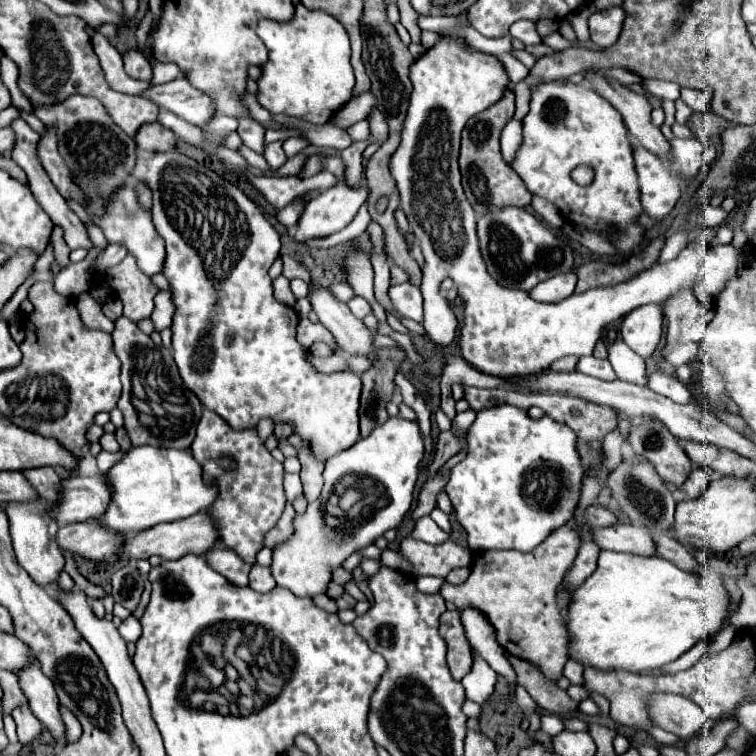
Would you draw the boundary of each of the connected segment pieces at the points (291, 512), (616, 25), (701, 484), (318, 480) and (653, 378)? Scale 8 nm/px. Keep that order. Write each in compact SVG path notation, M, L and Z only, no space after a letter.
M286 502L284 514L280 516L278 526L276 526L276 528L272 528L272 530L266 534L266 538L264 538L264 546L274 548L276 544L284 542L284 540L292 534L292 520L294 520L294 516L296 516L295 509L290 502Z
M612 6L592 14L588 20L590 40L602 48L612 46L618 40L618 34L622 30L622 20L624 20L622 6Z
M694 466L690 476L686 478L686 482L680 486L690 498L696 498L698 494L702 494L706 490L706 486L710 484L710 478L714 476L712 468L706 466Z
M292 434L288 440L298 450L298 460L302 464L300 478L302 478L302 486L304 486L304 496L308 498L308 502L312 502L312 500L316 500L320 496L320 490L324 486L324 478L322 478L324 462L314 458L310 446L298 434Z
M652 372L648 376L648 388L654 390L656 394L662 394L662 396L670 398L672 402L678 402L678 404L688 404L690 398L692 398L688 388L680 380L670 378L662 372Z

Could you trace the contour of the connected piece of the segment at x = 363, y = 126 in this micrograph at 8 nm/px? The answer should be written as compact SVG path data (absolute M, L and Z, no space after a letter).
M362 120L362 122L354 124L354 126L350 126L348 134L350 134L352 140L364 140L364 138L368 138L368 122Z

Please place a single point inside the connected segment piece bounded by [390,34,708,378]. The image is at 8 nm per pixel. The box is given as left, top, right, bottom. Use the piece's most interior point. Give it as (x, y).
(505, 332)

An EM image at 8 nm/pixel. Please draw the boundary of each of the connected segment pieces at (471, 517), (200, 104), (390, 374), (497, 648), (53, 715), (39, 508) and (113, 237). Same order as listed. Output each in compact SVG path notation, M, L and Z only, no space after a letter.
M510 404L480 410L468 430L468 456L450 472L446 492L452 500L458 522L468 532L468 546L484 550L534 550L554 530L564 526L580 500L582 466L576 454L578 438L566 426L552 418L532 420L526 410Z
M176 78L168 84L154 84L144 92L144 98L200 128L204 128L212 116L216 116L214 100L194 88L186 78Z
M380 348L378 356L382 366L366 370L362 374L362 396L360 396L360 436L366 438L376 426L388 420L386 402L394 392L394 360L400 364L406 358L404 350Z
M462 610L462 624L472 648L480 654L480 658L484 658L494 672L504 674L510 686L514 688L516 674L504 658L504 648L496 642L496 634L492 626L486 622L486 618L478 610Z
M36 660L32 662L32 666L20 670L20 686L28 698L28 706L34 712L34 716L48 728L48 732L58 744L66 746L68 744L68 740L64 738L66 726L60 718L58 696L54 692L50 678L46 678L40 666L36 666Z
M40 500L24 502L24 504L6 502L4 504L4 512L6 512L8 522L10 522L10 536L12 536L12 544L14 544L14 552L16 552L18 564L40 586L48 586L50 582L56 582L60 570L64 568L64 556L62 556L62 552L60 552L60 548L56 544L58 524L48 514L48 508L44 506L44 502L40 502Z
M126 184L122 190L118 190L112 196L112 204L108 206L104 218L94 218L94 222L104 230L104 236L110 244L124 244L128 248L128 252L138 260L138 266L144 274L154 276L160 274L164 268L164 258L166 258L166 248L164 248L164 238L160 238L160 234L156 232L154 224L152 224L152 216L150 212L146 212L138 200L136 200L136 192L132 190L130 184Z

